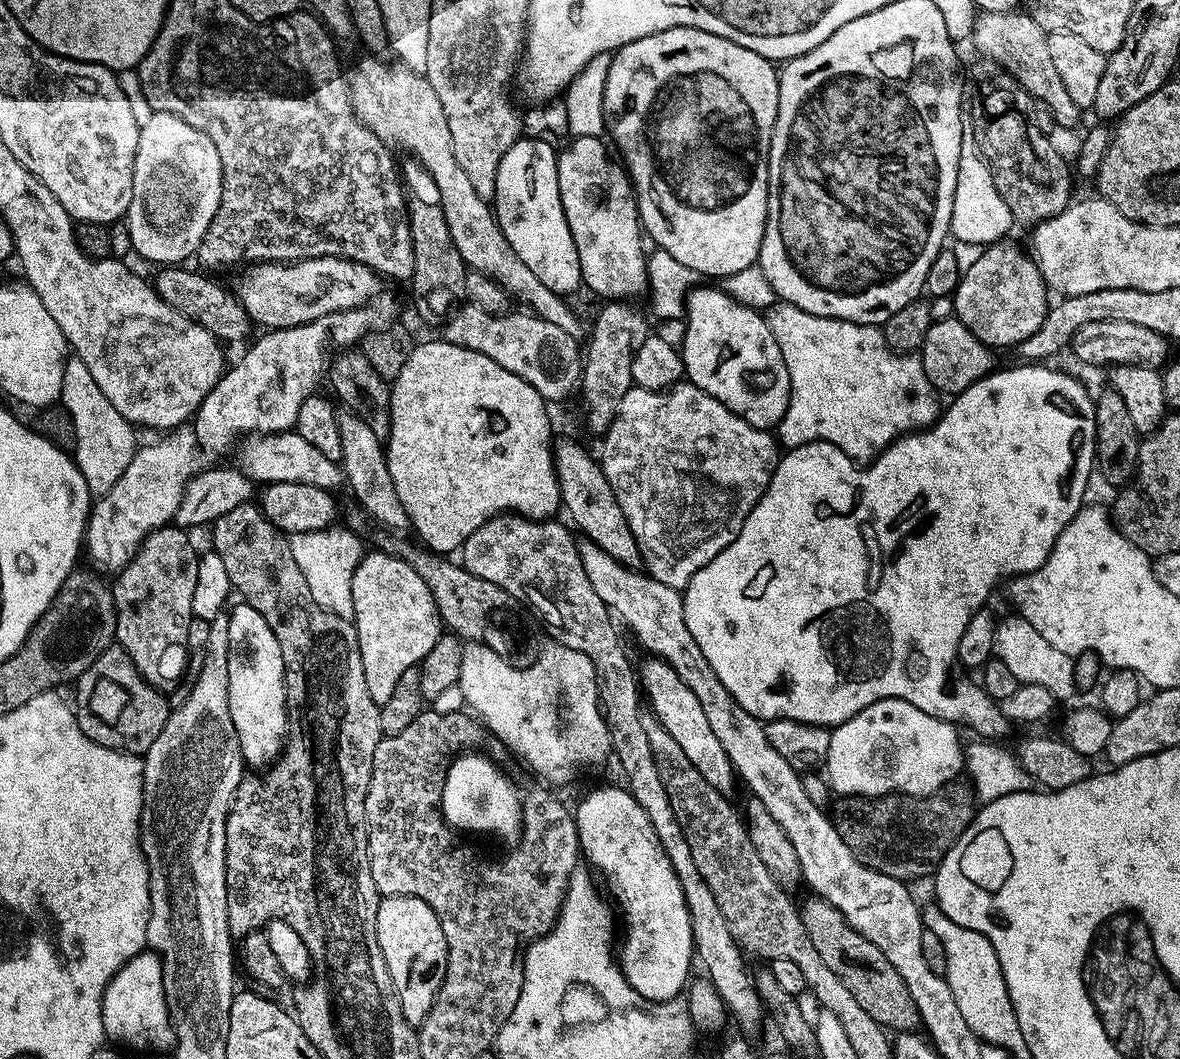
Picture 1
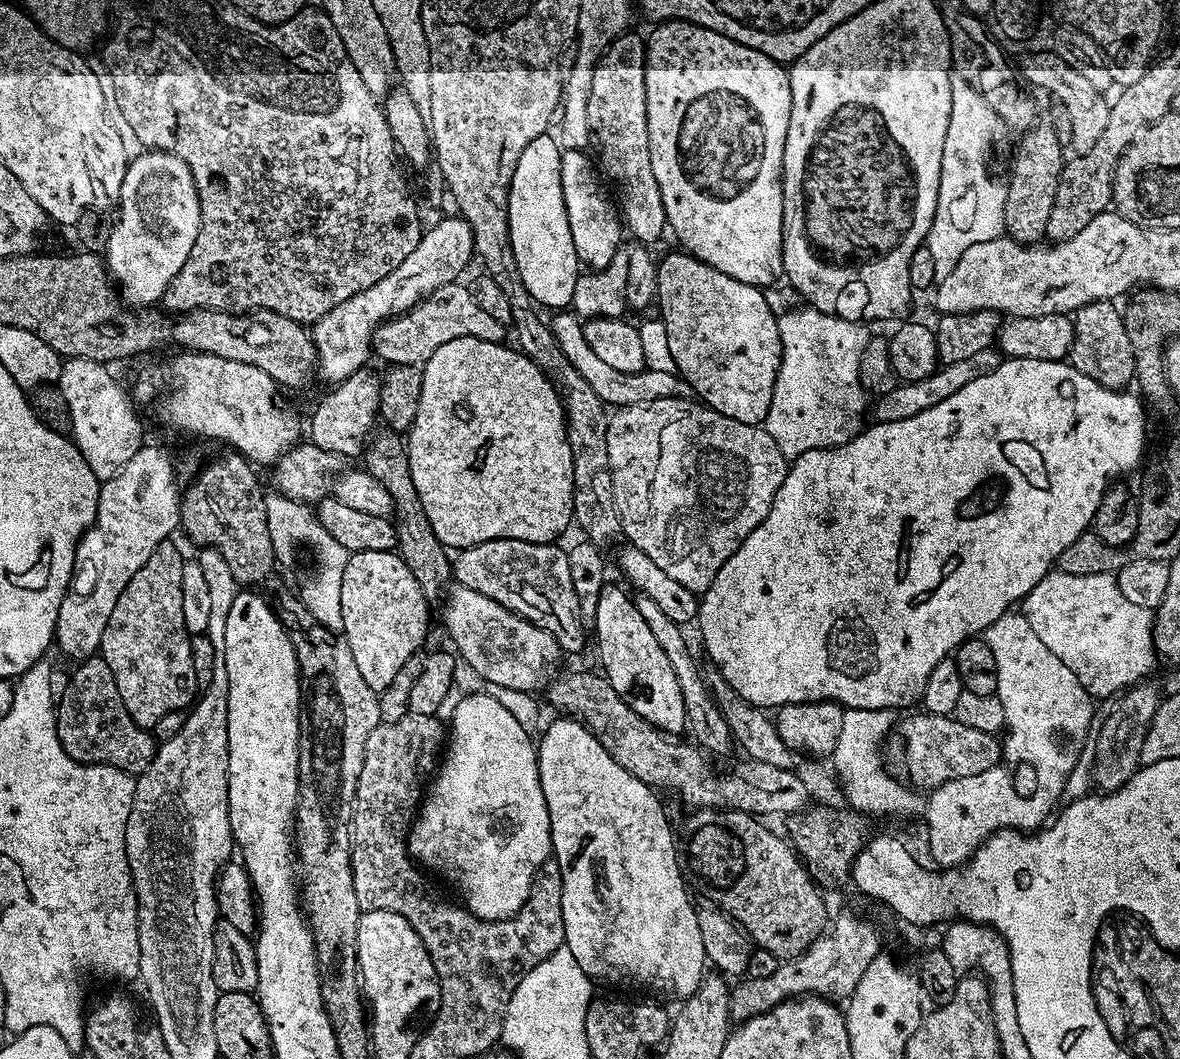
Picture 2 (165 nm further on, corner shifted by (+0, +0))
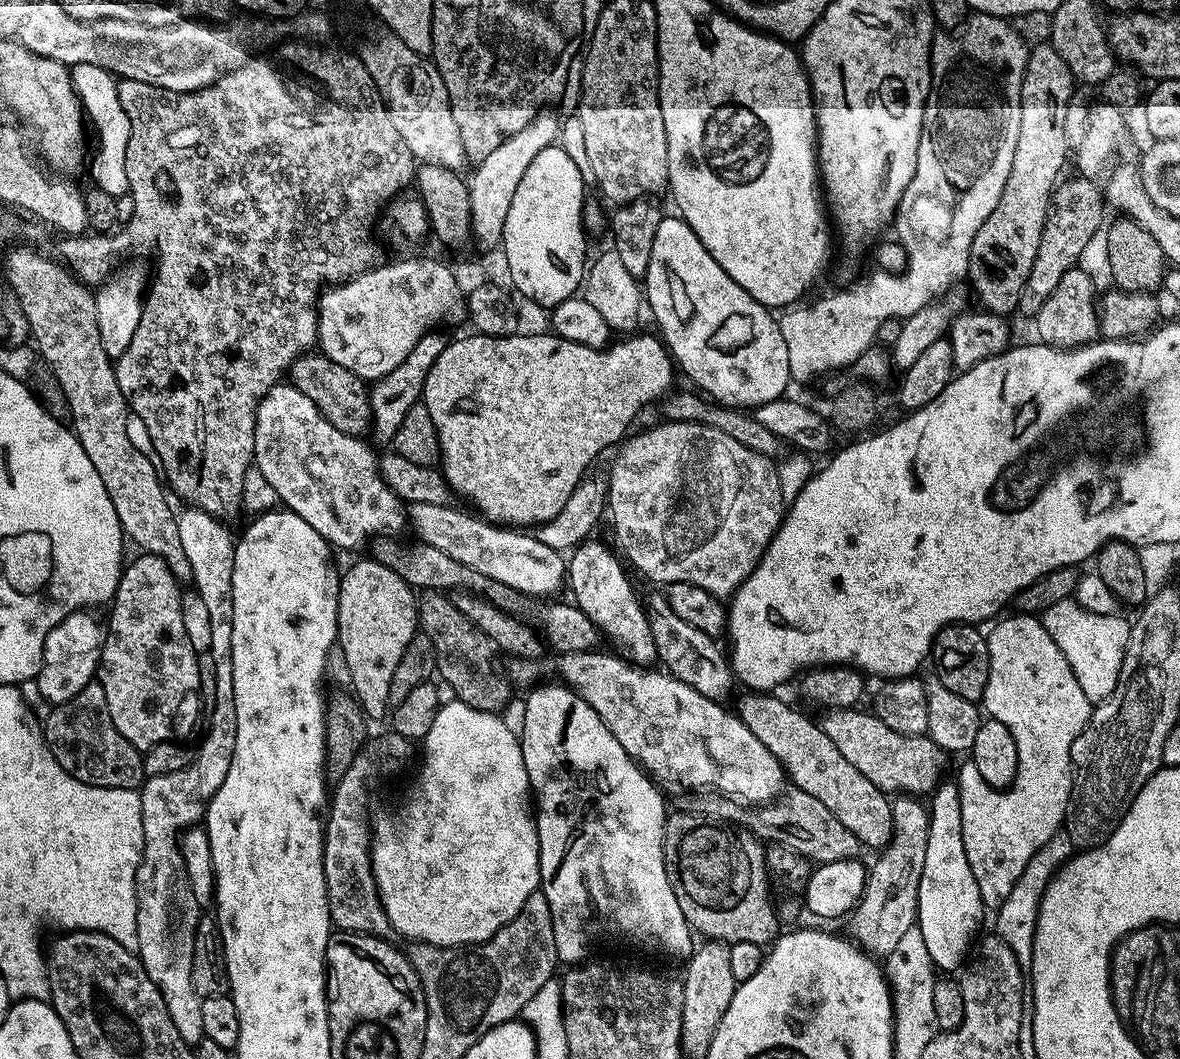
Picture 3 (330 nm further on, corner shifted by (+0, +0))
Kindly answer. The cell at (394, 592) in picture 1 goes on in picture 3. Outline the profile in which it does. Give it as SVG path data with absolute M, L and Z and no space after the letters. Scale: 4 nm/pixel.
M367 558L368 560L360 560L357 564L352 564L347 569L343 569L340 578L340 593L338 594L338 614L336 615L336 634L338 637L338 647L342 650L342 654L346 658L346 666L350 666L350 678L352 683L350 685L351 691L354 693L357 700L360 701L360 707L364 710L365 717L373 718L372 716L380 716L389 711L390 705L388 699L390 698L390 678L394 678L394 670L398 667L398 662L402 658L402 654L406 649L413 647L412 640L418 636L418 596L414 591L412 585L407 584L404 579L398 574L394 574L394 570L390 570L386 566L382 566L374 558Z

